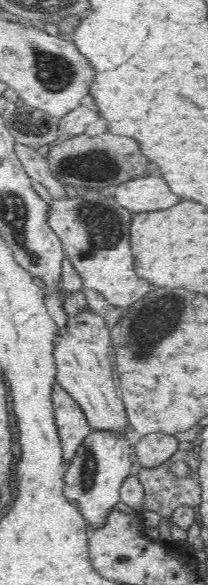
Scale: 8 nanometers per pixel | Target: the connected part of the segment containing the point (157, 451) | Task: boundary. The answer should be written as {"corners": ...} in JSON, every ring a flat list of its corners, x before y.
{"corners":[[151,433,143,436,135,442,134,447,137,468,150,469,161,464,180,445,177,438,168,434]]}

